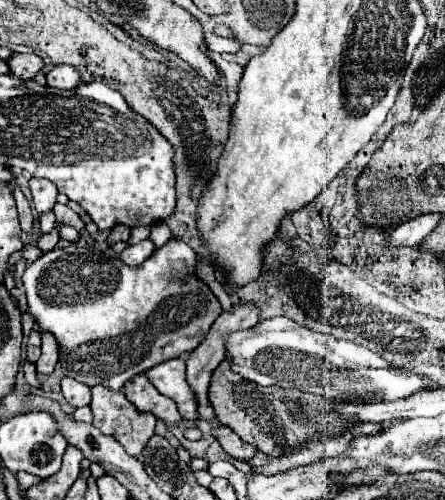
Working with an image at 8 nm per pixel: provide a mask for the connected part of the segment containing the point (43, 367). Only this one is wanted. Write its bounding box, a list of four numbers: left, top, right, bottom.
[35,333,59,373]

